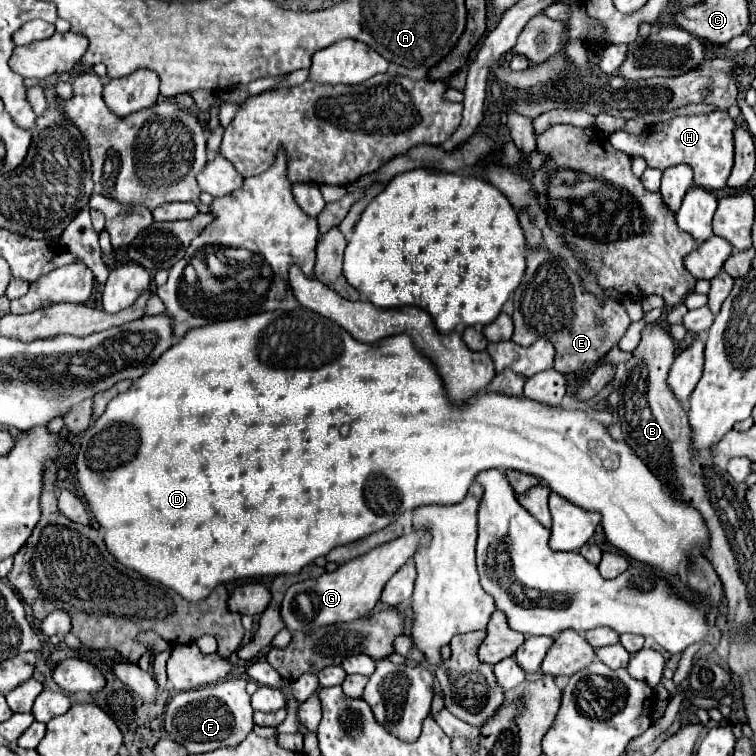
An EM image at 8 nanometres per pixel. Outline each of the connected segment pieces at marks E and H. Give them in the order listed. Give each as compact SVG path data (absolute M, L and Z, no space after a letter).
M545 246L527 248L527 270L525 270L521 286L513 294L513 306L515 306L513 310L515 332L511 340L519 346L531 346L541 338L549 340L555 346L555 370L565 374L577 374L585 366L603 360L607 352L621 340L621 336L627 332L631 324L623 302L615 298L599 300L595 294L587 292L583 288L579 274L571 268L571 264L565 258L551 254Z
M713 110L709 114L695 116L675 116L661 122L643 134L631 134L625 130L613 132L609 142L629 154L631 158L643 158L649 168L665 170L675 164L689 164L693 168L693 182L707 190L719 190L727 184L733 168L733 128L735 122L723 110Z

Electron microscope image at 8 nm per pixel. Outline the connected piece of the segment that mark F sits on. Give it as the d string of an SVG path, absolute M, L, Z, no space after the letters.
M227 678L217 684L179 692L165 708L165 730L189 754L213 752L241 744L253 730L253 708L245 692L247 678Z

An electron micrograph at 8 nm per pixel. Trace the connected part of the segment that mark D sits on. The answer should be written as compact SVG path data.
M297 308L297 314L289 314L285 310L275 310L275 312L261 312L261 314L253 314L249 318L235 318L235 320L227 320L227 322L215 322L215 324L209 324L209 326L201 326L201 328L193 328L189 330L173 348L169 348L169 352L165 352L165 356L161 356L161 360L157 360L157 364L153 364L153 368L149 368L149 372L145 372L139 380L135 380L131 384L131 388L127 392L121 392L117 394L109 404L107 404L107 410L103 412L103 416L85 432L83 440L81 440L81 450L77 454L77 460L75 460L75 466L77 466L77 478L79 478L79 486L89 502L89 508L93 512L93 516L97 518L97 522L101 524L101 528L105 530L105 544L109 548L109 552L113 552L113 556L125 564L127 568L133 568L135 572L141 572L141 576L145 578L151 578L151 580L157 580L161 582L163 586L175 590L177 594L181 594L185 600L203 600L205 596L209 596L209 592L217 586L217 584L223 584L223 582L233 582L233 580L247 580L247 578L255 578L255 576L277 576L277 574L297 574L303 566L307 566L309 562L313 562L315 558L319 556L325 556L329 550L333 550L335 546L341 546L341 544L349 544L349 542L355 542L359 538L365 538L385 526L389 526L397 516L401 516L403 512L407 510L415 510L419 506L425 506L425 504L457 504L465 498L469 486L475 482L477 474L479 472L485 472L485 470L517 470L521 474L529 474L529 476L535 476L539 480L543 480L553 492L557 492L559 496L567 498L569 502L581 506L583 510L591 510L591 512L601 512L601 526L603 526L603 532L607 536L607 540L621 552L625 552L629 558L633 560L639 560L643 564L651 564L653 568L659 568L663 574L667 576L677 576L679 574L679 568L681 564L689 566L689 562L693 560L695 552L697 550L705 550L707 544L709 544L709 530L705 528L705 520L701 518L701 514L695 510L695 508L689 508L689 504L681 504L681 500L675 500L667 486L661 484L661 480L657 480L657 476L653 476L653 472L649 472L647 464L639 460L639 456L635 456L635 452L629 448L629 444L621 442L621 440L615 440L611 438L607 426L597 420L593 414L585 412L585 410L567 410L567 408L561 408L561 406L549 406L549 404L543 404L543 402L537 402L537 400L531 400L531 398L525 398L525 396L509 396L509 394L501 394L501 392L491 392L491 390L481 390L477 392L477 396L473 394L465 404L463 402L451 402L449 396L445 394L445 384L439 376L439 372L435 370L435 366L431 364L429 358L425 358L423 352L419 352L419 348L415 346L415 342L411 340L409 334L397 334L397 336L389 336L385 340L381 340L379 344L363 344L355 338L351 338L341 326L337 326L333 320L329 318L323 318L315 312L301 312L301 308Z

